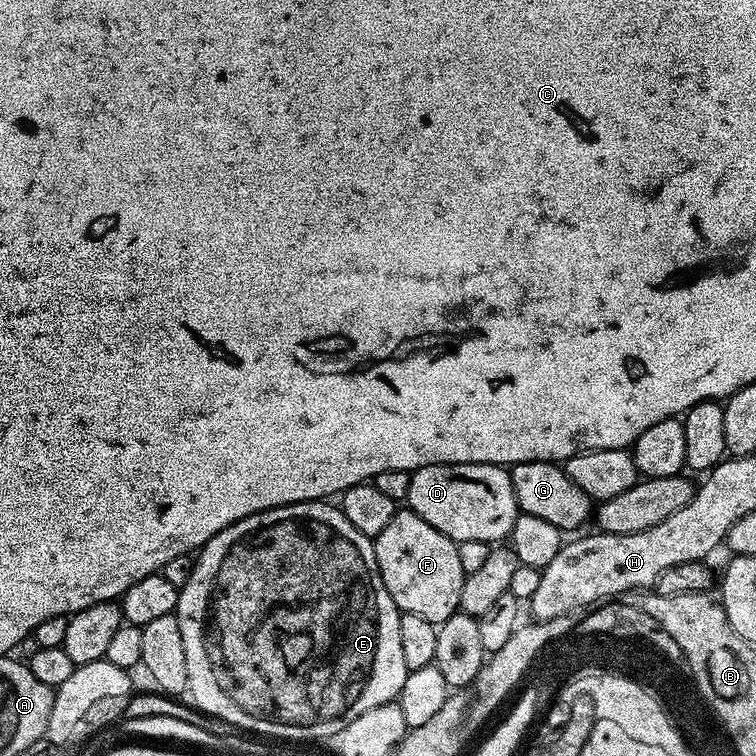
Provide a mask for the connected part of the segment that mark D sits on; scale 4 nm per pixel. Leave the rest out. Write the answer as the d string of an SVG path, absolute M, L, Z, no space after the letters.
M431 464L412 473L407 507L434 530L457 542L500 542L511 537L518 515L516 495L507 467L498 464Z

